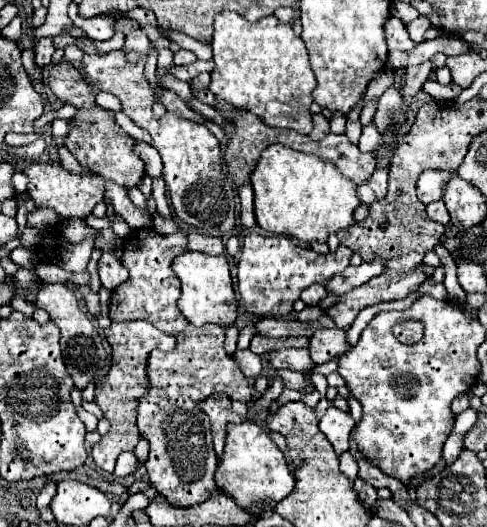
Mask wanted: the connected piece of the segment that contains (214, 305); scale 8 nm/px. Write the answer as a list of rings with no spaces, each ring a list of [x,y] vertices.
[[[185,252],[175,258],[173,270],[181,280],[181,296],[177,300],[179,312],[193,324],[217,324],[221,328],[229,328],[237,320],[237,298],[233,292],[229,264],[225,256],[205,256],[199,252]]]

